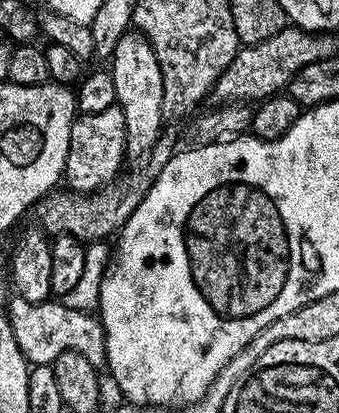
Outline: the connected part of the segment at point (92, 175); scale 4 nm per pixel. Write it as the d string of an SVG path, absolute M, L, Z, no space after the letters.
M114 106L110 109L102 109L102 113L77 114L76 118L72 120L72 128L70 129L70 149L66 153L63 182L73 191L83 191L85 193L96 191L99 187L105 187L121 174L122 168L120 166L126 163L125 145L126 117L122 117L120 107Z

